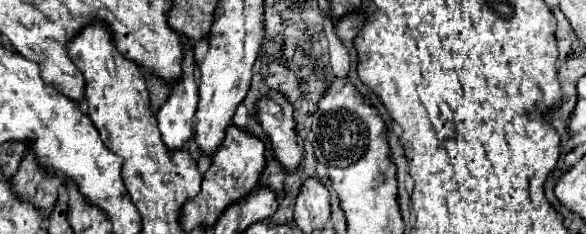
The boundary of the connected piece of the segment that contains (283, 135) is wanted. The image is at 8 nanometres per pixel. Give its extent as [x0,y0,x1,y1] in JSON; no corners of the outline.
[257,92,303,172]

